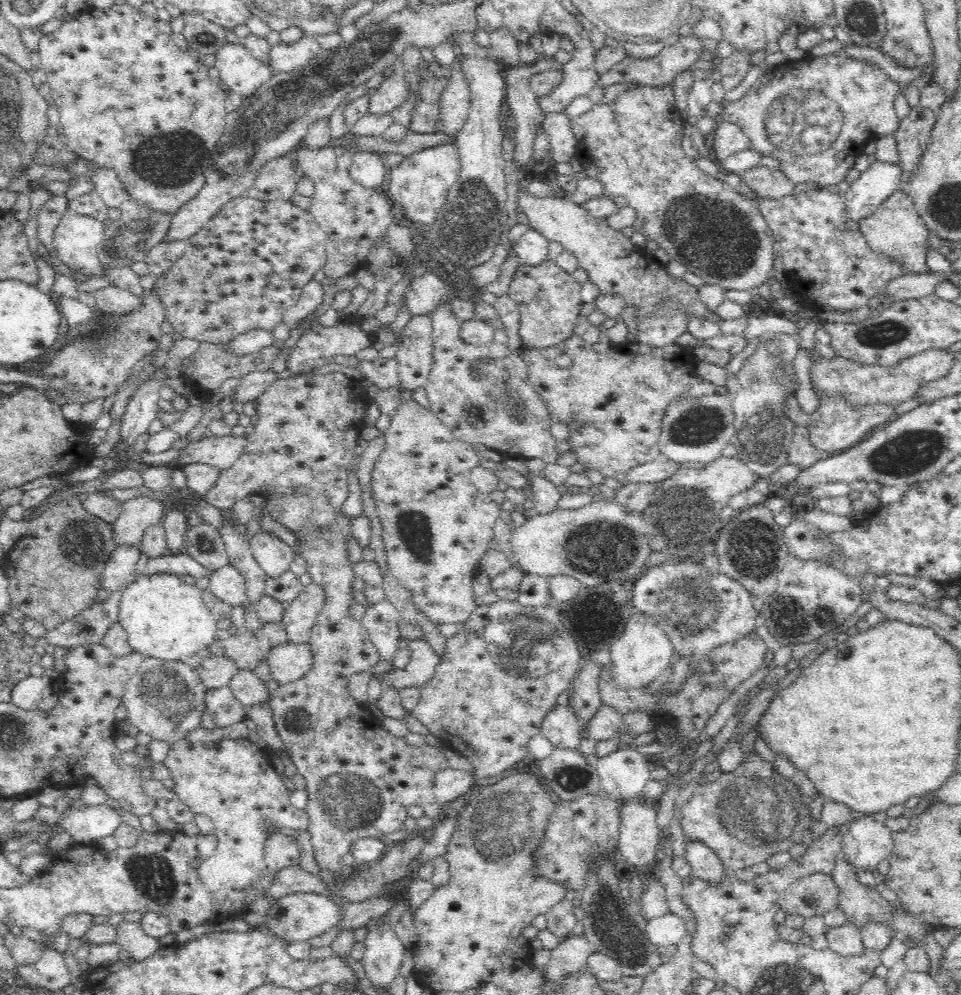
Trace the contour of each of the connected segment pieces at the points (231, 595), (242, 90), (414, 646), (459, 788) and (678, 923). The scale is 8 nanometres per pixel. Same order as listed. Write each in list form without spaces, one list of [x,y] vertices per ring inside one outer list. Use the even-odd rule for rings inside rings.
[[[230,563],[214,569],[208,577],[212,593],[230,604],[230,607],[234,608],[248,601],[244,575]]]
[[[226,41],[215,52],[214,66],[219,70],[219,76],[224,81],[224,84],[230,90],[236,92],[242,96],[242,99],[249,94],[255,92],[255,90],[262,84],[264,84],[273,74],[270,71],[270,67],[258,60],[250,49],[244,45],[244,42],[232,44],[232,42]]]
[[[426,640],[410,641],[407,647],[410,650],[410,660],[402,670],[396,669],[391,674],[378,676],[387,678],[388,683],[403,688],[422,688],[426,682],[435,676],[437,667],[441,662],[441,654],[434,651],[434,648]]]
[[[466,767],[443,768],[435,774],[434,796],[440,804],[448,803],[472,788],[475,777],[475,773]]]
[[[670,913],[649,918],[644,929],[647,941],[657,950],[671,948],[681,939],[684,931],[685,922]]]

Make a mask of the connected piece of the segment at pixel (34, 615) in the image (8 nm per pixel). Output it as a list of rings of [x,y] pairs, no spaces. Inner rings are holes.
[[[77,496],[48,506],[28,523],[25,533],[16,539],[3,560],[11,607],[52,630],[97,604],[99,576],[115,549],[112,525],[88,512]]]

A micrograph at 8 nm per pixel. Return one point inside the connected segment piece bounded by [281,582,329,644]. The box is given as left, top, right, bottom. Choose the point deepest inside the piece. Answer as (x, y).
(299, 616)

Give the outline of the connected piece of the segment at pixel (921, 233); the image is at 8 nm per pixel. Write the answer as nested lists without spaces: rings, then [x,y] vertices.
[[[894,192],[873,212],[858,223],[866,245],[872,252],[897,266],[899,276],[928,274],[928,252],[930,252],[930,231],[918,216],[912,201],[904,193]]]

